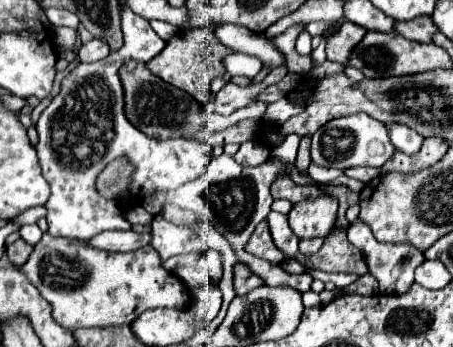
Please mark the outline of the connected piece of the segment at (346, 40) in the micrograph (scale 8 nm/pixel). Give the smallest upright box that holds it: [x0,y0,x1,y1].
[326,21,366,67]

